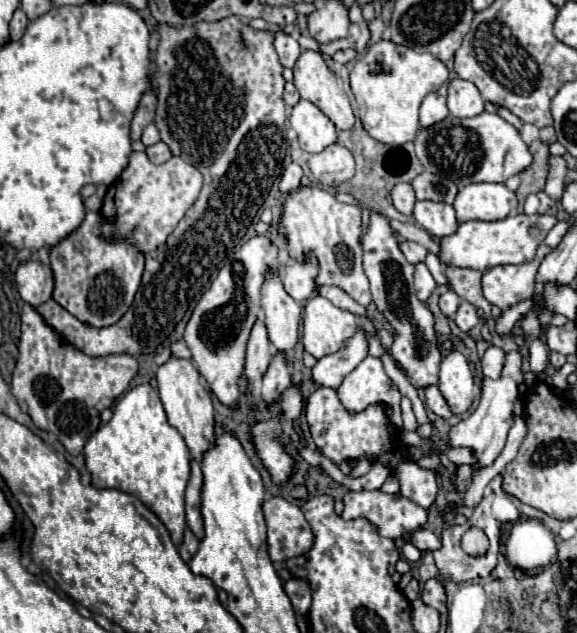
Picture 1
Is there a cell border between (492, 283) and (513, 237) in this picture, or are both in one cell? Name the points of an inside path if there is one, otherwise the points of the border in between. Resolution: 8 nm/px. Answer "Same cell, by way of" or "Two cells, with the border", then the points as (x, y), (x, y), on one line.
Two cells, with the border (482, 273), (495, 266), (519, 265), (531, 262), (536, 256), (538, 247), (542, 246), (545, 242)

